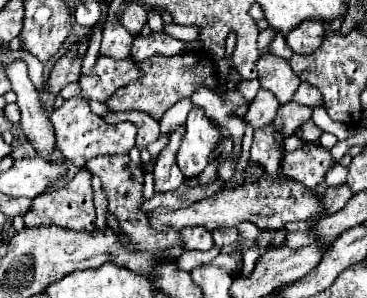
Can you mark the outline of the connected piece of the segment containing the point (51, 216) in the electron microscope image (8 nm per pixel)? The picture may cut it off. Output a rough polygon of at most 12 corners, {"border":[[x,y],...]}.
{"border":[[90,171],[32,199],[26,227],[92,231]]}

